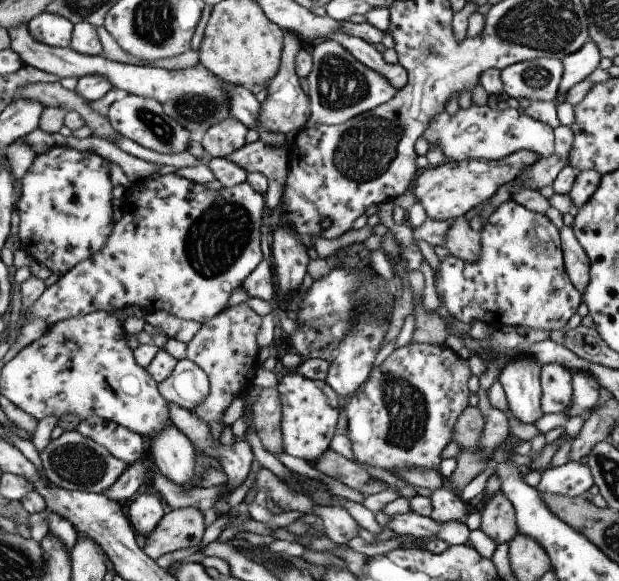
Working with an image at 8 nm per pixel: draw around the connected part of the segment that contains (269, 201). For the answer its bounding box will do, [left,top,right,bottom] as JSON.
[228,140,289,214]

